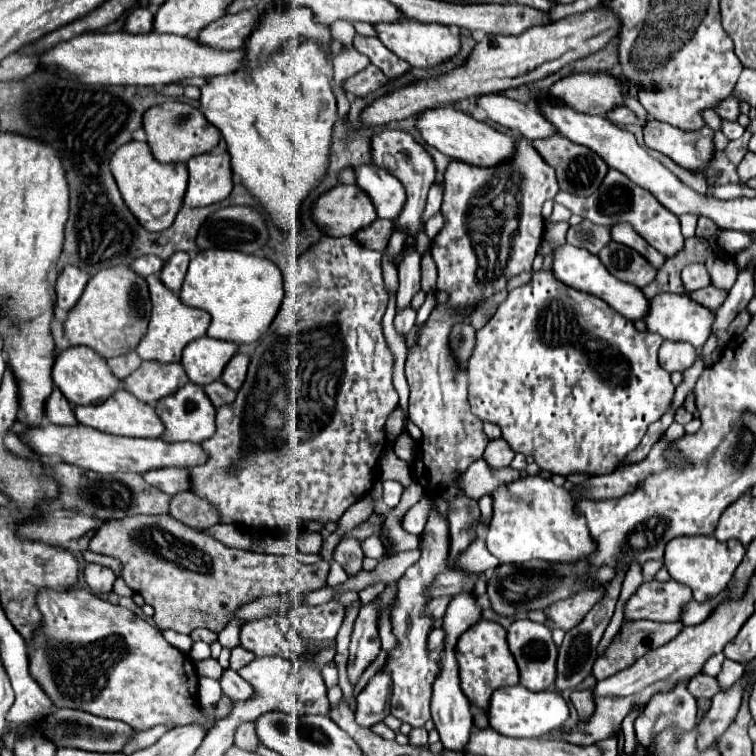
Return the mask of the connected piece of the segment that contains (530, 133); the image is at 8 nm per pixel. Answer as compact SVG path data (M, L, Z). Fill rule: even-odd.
M487 93L479 97L477 105L485 109L491 121L521 133L527 141L549 139L557 135L557 129L531 103L519 103L501 93Z

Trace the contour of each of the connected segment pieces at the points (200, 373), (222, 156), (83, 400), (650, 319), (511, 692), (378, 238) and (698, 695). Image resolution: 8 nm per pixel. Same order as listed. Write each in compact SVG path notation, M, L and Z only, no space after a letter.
M201 337L183 349L181 365L195 385L207 385L221 377L229 359L237 353L237 343Z
M203 153L187 161L189 187L185 193L187 207L207 207L229 197L233 173L227 153Z
M69 347L57 355L53 365L53 383L73 405L99 405L119 389L119 379L115 379L107 361L83 347Z
M661 293L655 295L649 301L649 311L645 315L645 327L653 333L659 333L667 341L687 341L695 349L703 347L703 343L709 339L711 321L715 319L715 313L709 309L703 309L703 305L695 305L687 295L673 295L673 293Z
M523 685L499 687L491 695L487 709L489 725L505 737L547 737L559 731L569 719L569 707L557 691L529 691Z
M377 219L371 227L361 229L361 231L355 235L355 239L357 239L361 245L373 249L373 251L383 251L383 249L387 247L391 235L393 235L393 223L387 221L387 219Z
M699 673L697 677L693 677L687 683L687 691L695 697L695 699L711 699L715 693L719 693L719 683L715 677L707 677L703 673Z

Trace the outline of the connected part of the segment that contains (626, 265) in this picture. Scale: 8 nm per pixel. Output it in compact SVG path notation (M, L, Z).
M611 241L607 247L603 247L597 255L601 263L607 267L607 271L617 277L619 281L631 283L635 287L645 287L655 279L655 271L651 271L651 265L639 257L633 249L627 249L625 245L619 245Z

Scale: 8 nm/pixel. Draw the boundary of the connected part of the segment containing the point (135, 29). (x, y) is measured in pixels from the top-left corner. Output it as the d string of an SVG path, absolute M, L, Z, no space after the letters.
M145 7L133 9L125 21L125 31L129 31L129 33L151 33L153 31L153 13Z

